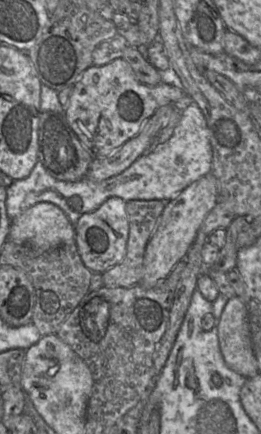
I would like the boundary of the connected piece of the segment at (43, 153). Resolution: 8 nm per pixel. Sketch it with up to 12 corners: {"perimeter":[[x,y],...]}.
{"perimeter":[[41,111],[38,162],[54,178],[85,178],[94,156],[63,113]]}

